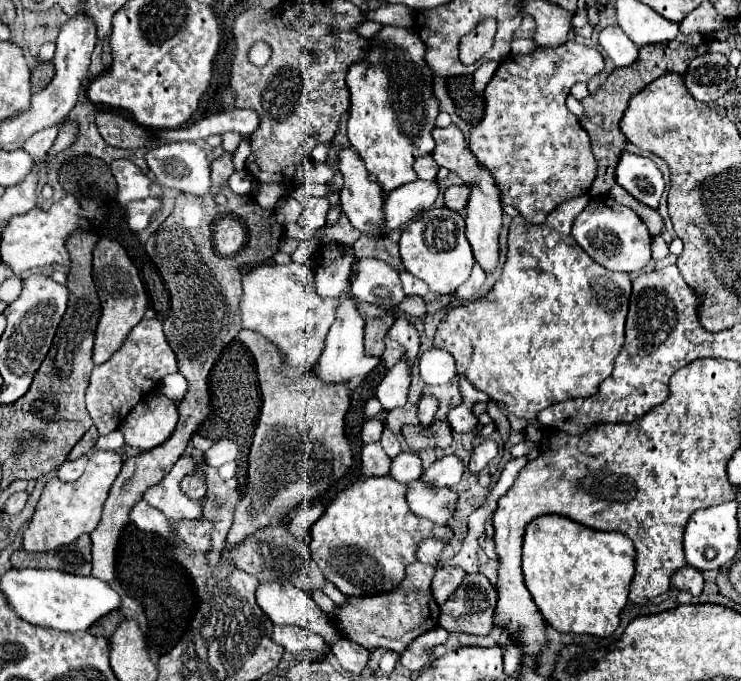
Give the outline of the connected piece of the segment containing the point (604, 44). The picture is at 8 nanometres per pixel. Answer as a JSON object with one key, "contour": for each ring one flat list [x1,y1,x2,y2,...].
{"contour":[[605,26,599,32,599,46,607,52,607,56,613,60,615,66,629,66,637,58,637,46,625,36,625,32,617,26]]}

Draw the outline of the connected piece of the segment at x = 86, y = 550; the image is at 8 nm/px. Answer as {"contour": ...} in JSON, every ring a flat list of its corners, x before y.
{"contour":[[89,534,79,536,69,546,53,552,27,552,15,550,11,554,13,568,57,568,69,574,91,574,91,538]]}

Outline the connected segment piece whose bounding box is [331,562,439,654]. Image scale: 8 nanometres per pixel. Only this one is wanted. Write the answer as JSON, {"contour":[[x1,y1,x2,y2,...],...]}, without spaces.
{"contour":[[409,564,403,582,391,592,365,598,347,598,345,604,335,606,335,612,331,614,333,626,343,638,365,648,387,648,401,654,409,646,409,642,437,626,439,606,431,596,431,580,435,572,437,568,431,564]]}

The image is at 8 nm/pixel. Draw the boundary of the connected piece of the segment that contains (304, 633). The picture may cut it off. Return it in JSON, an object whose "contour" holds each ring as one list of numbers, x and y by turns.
{"contour":[[275,626,271,638,286,651,296,651,296,654,305,650,319,650,325,646,323,636,301,626]]}

